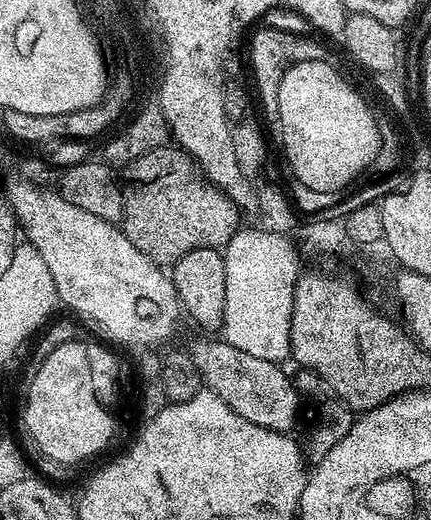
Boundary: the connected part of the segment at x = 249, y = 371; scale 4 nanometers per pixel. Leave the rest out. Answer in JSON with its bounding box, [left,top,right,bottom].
[188,338,298,434]

